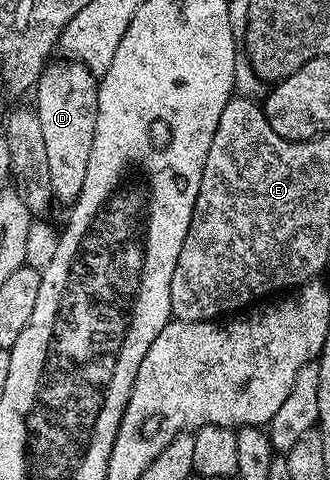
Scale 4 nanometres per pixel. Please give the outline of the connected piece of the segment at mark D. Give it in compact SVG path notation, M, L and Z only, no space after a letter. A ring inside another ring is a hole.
M77 61L51 62L36 84L36 112L44 137L45 156L51 177L51 193L58 203L73 205L84 185L84 169L88 169L88 153L92 153L92 137L96 129L96 77Z

